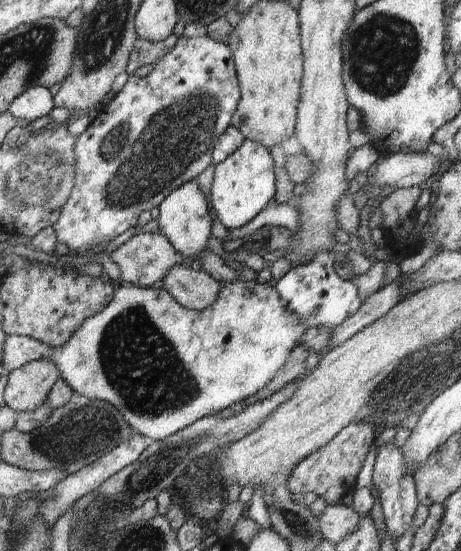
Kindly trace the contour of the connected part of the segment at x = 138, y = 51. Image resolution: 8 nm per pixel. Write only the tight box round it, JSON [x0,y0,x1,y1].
[125,33,177,76]

